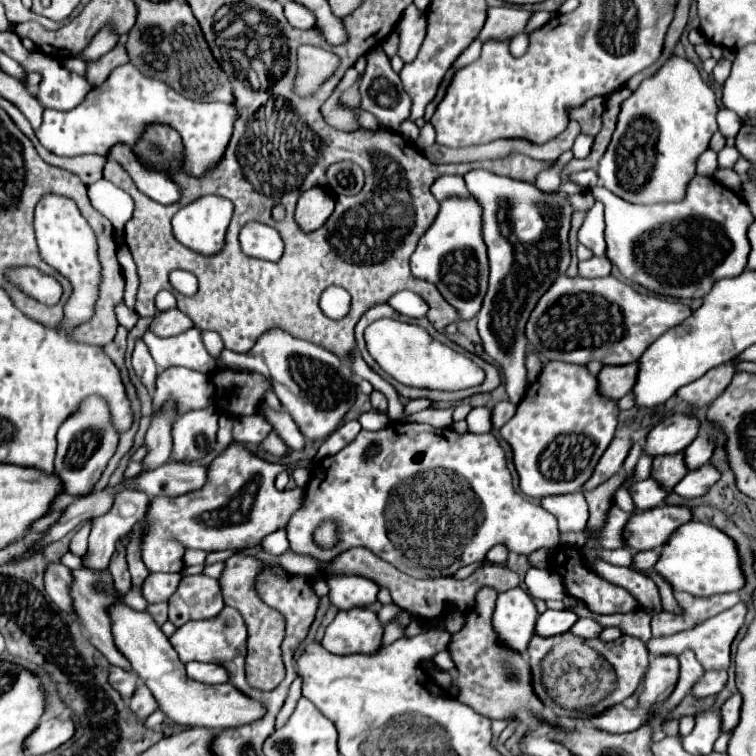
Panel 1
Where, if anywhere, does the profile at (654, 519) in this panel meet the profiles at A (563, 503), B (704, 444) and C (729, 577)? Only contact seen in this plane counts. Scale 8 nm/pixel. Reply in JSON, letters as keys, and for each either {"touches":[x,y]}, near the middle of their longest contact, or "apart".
{"A":"apart","B":"apart","C":{"touches":[674,532]}}

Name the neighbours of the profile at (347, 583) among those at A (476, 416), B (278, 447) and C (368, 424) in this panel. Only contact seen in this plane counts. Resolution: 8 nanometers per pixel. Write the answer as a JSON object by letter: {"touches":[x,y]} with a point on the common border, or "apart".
{"A":"apart","B":"apart","C":"apart"}

